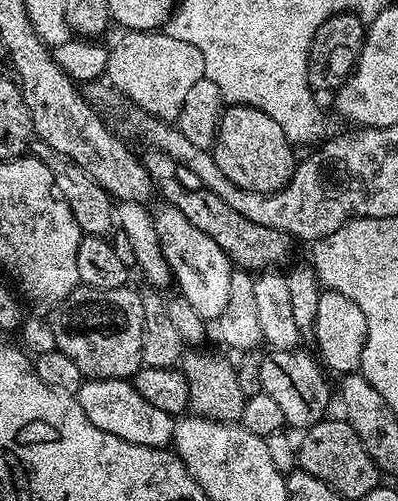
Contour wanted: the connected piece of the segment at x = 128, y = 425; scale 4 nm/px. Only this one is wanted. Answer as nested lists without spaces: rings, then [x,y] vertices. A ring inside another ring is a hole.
[[[86,379],[76,396],[84,417],[104,433],[145,447],[169,448],[174,442],[175,416],[163,413],[136,393],[133,382],[124,379]]]

